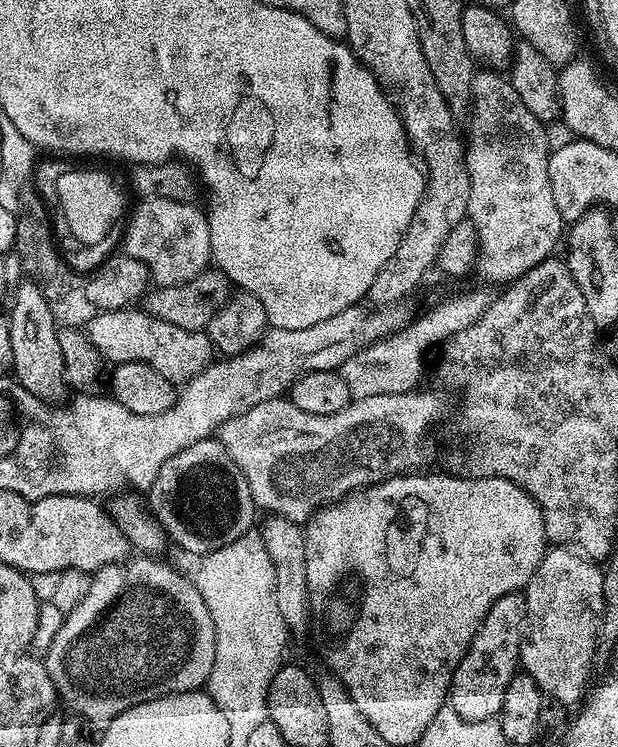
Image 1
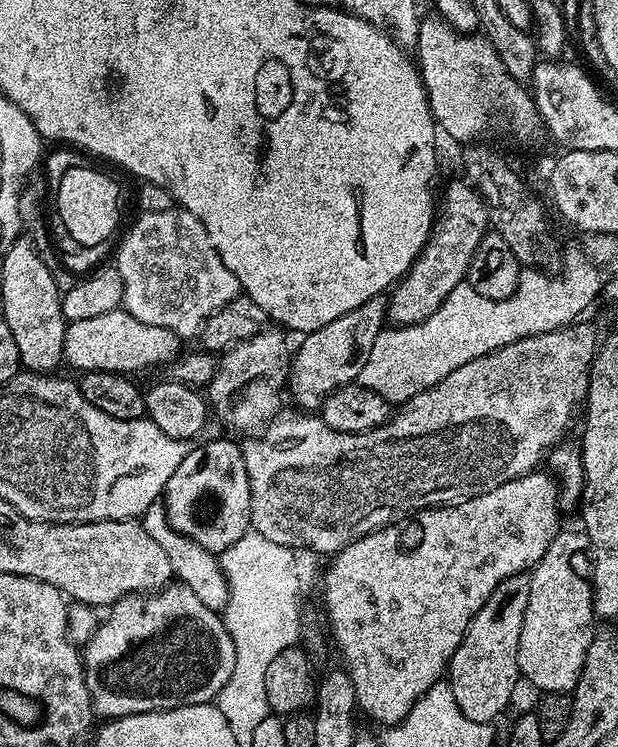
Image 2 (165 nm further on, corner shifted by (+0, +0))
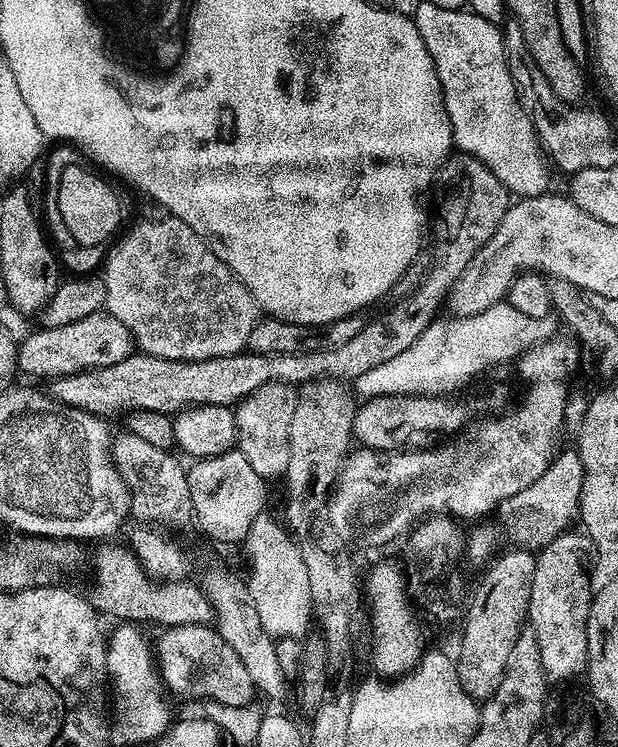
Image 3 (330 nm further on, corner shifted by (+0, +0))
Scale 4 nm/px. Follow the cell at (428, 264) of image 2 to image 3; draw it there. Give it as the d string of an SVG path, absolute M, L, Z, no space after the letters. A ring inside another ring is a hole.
M457 151L455 154L448 157L445 160L444 165L441 166L438 173L439 183L444 183L449 188L449 192L445 194L444 201L440 204L440 221L436 224L436 261L432 264L432 269L428 272L428 277L420 284L420 290L412 293L406 297L405 300L400 301L394 308L390 309L388 313L380 317L378 320L370 320L365 323L364 328L358 334L350 340L345 342L342 346L338 346L334 350L326 350L325 352L311 352L310 354L302 354L301 356L263 356L257 352L251 350L245 350L240 353L239 356L219 356L218 358L210 358L209 360L166 360L164 358L154 358L153 356L146 356L143 354L133 354L122 358L122 362L114 362L114 366L106 366L105 368L91 368L89 372L79 372L73 376L60 376L56 380L51 381L50 384L50 395L53 400L58 400L60 403L70 406L71 408L77 408L83 412L88 412L92 416L99 416L101 418L109 418L108 416L116 416L121 414L127 414L130 412L166 412L169 414L175 414L182 412L186 408L200 408L204 404L210 406L222 406L227 404L229 406L235 406L244 400L247 396L252 396L255 392L259 391L260 388L268 385L287 385L287 386L308 386L313 382L321 381L335 381L335 382L355 382L358 377L362 374L369 373L370 370L374 370L376 366L382 366L382 362L390 362L390 358L396 357L398 354L402 354L402 350L407 350L409 346L414 346L414 342L419 338L430 327L437 319L438 314L436 311L439 308L445 307L448 293L451 292L453 286L458 282L458 278L466 270L466 266L470 266L470 262L474 258L474 254L478 254L478 250L482 250L482 246L486 246L486 242L490 242L490 238L494 234L494 230L498 230L498 222L502 222L502 218L506 214L508 205L510 203L510 193L508 187L502 182L498 182L498 178L494 178L494 174L488 169L488 167L482 163L478 158L468 156L462 151Z

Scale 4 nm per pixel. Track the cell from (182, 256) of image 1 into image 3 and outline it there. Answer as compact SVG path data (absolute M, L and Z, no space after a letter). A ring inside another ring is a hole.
M167 216L162 222L144 220L139 223L111 245L103 262L106 311L130 330L135 347L143 355L191 361L239 356L249 347L248 340L262 316L250 290L246 290L239 278L218 259L212 245L190 230L186 222Z

